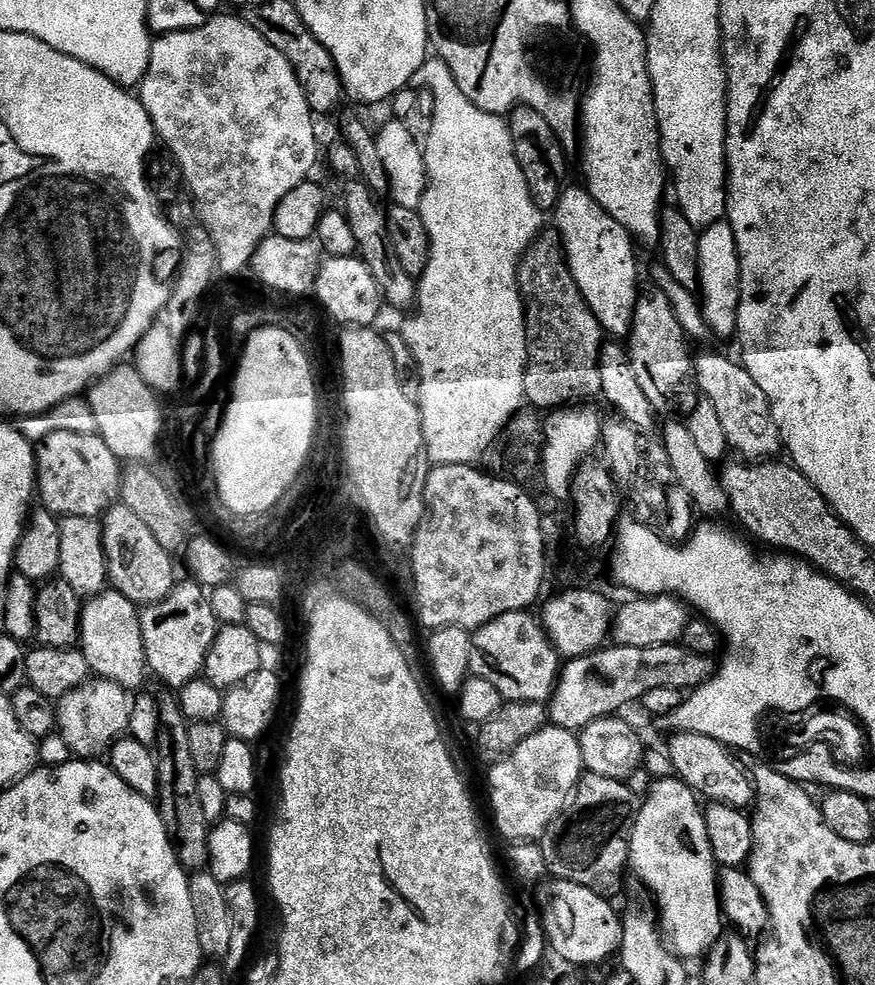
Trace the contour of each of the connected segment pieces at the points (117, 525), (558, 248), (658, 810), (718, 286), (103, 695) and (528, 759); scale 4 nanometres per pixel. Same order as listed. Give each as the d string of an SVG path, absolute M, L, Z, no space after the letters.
M122 502L117 503L104 513L102 527L104 529L104 553L108 559L108 579L111 587L121 592L126 598L130 598L130 602L134 602L137 606L157 604L167 598L178 583L176 568L172 565L173 553L158 546L158 538L150 534L150 529L136 517L134 510L130 510Z
M544 230L532 241L520 259L516 281L524 299L528 339L525 401L536 410L555 410L597 399L602 390L600 351L605 346L606 333L594 310L586 306L586 298L582 298L582 290L578 290L574 274L570 274L564 244L558 233Z
M678 779L656 780L653 785L636 814L630 868L656 895L658 920L676 955L704 958L725 935L726 919L721 911L718 865L714 850L710 850L702 804L696 793Z
M721 222L703 229L700 232L698 258L700 259L700 292L709 333L713 337L735 337L740 306L740 255L732 227L726 222Z
M89 679L58 700L55 705L58 734L68 744L73 757L81 760L100 760L111 753L117 740L127 733L134 696L118 682Z
M549 724L537 734L531 735L513 750L503 761L497 761L488 776L490 800L497 830L509 842L539 841L546 829L565 813L576 787L585 771L579 737L565 728Z

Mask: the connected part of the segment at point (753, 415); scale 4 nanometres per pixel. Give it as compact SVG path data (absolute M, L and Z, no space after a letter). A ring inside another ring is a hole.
M704 352L695 357L694 360L694 384L700 387L700 396L714 406L718 418L722 422L722 431L728 439L729 449L733 453L737 452L737 457L743 458L748 462L772 462L784 448L784 439L780 437L778 422L774 422L774 410L770 398L766 398L762 386L750 378L748 371L744 369L743 363L739 359L731 360L728 356L719 356L716 352Z

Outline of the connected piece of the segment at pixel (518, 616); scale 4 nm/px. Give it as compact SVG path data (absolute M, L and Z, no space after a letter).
M528 610L502 614L471 633L471 675L486 678L504 695L505 701L517 704L551 701L562 667L562 658L556 653L547 630L532 614Z

